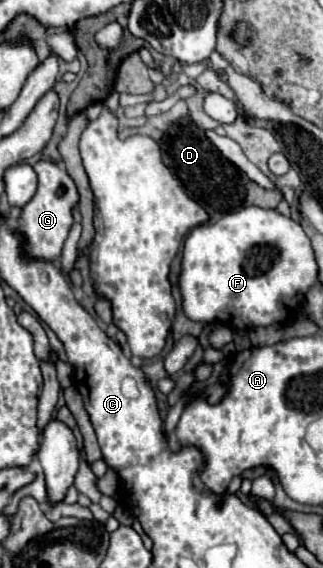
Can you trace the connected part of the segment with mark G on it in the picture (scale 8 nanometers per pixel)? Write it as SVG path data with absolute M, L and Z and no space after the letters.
M40 160L34 164L34 172L38 172L38 190L34 198L22 208L16 230L26 240L26 252L32 258L56 260L62 252L64 240L68 238L72 226L72 208L78 204L78 192L66 170L58 168L50 160Z

